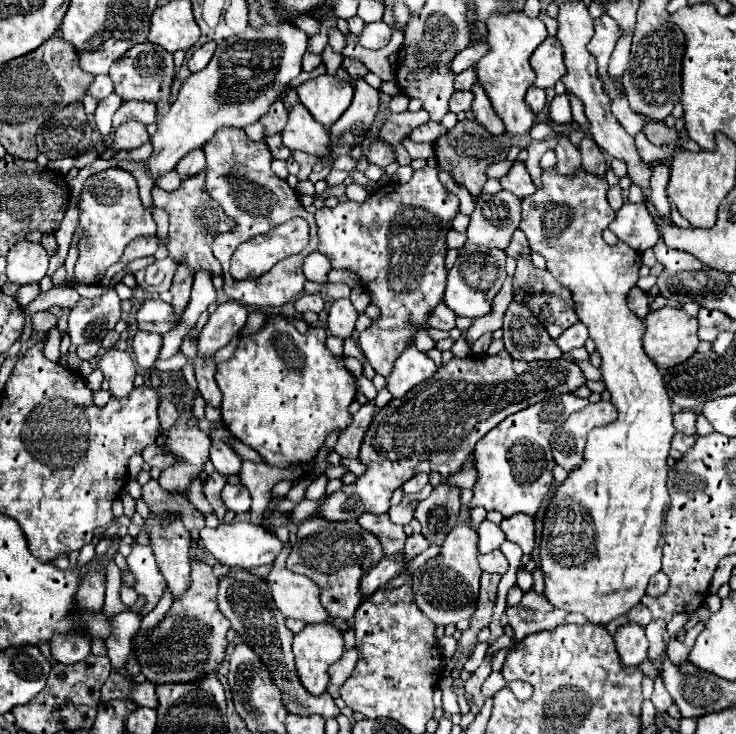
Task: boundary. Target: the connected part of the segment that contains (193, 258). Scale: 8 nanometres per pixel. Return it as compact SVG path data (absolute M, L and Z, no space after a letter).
M204 172L200 176L192 176L180 184L176 192L164 192L162 188L152 188L152 202L156 208L162 208L170 216L170 232L168 232L168 256L186 264L192 274L200 270L208 270L210 276L220 276L220 266L208 266L208 256L212 254L212 242L218 234L232 230L232 220L224 214L224 210L212 200L204 188Z

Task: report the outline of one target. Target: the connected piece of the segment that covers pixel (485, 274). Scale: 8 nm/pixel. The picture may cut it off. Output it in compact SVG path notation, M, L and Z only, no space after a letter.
M470 244L462 246L458 250L458 258L448 272L448 286L444 294L444 302L448 308L452 308L458 316L466 318L480 318L486 316L492 308L494 296L500 292L506 270L504 270L506 254L504 250L490 250L490 248L470 248Z

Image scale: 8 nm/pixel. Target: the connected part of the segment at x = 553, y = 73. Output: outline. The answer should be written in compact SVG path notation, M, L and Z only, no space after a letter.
M548 36L544 44L536 48L532 54L532 68L536 70L534 86L538 88L552 88L566 74L562 44L556 36Z

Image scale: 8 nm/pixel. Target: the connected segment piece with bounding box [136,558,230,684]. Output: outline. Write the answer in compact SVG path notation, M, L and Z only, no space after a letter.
M192 558L192 584L180 600L176 600L160 622L160 626L152 632L150 640L136 648L138 660L142 664L142 674L154 682L176 682L176 680L198 680L204 672L216 672L226 652L226 632L230 630L228 620L220 614L216 604L216 588L218 578L212 568L196 562Z

